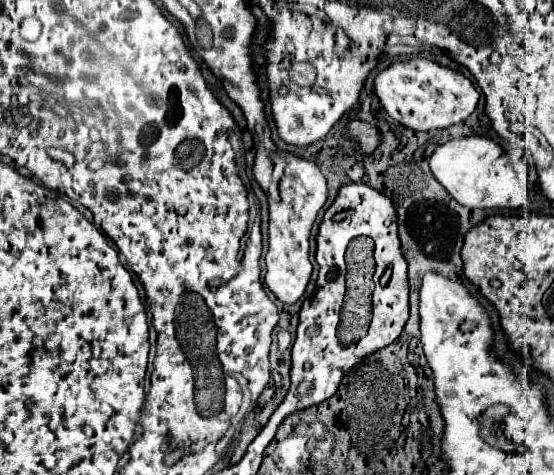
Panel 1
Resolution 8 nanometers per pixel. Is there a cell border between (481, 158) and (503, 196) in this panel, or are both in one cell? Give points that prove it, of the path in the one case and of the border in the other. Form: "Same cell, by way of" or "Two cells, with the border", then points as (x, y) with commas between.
Same cell, by way of (485, 179)

